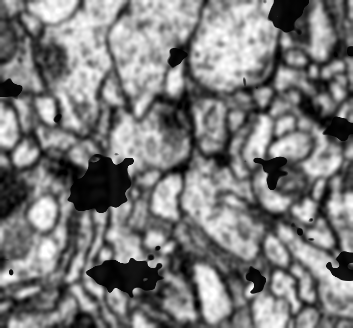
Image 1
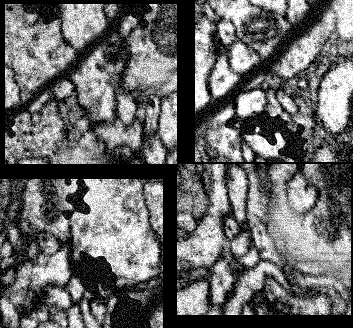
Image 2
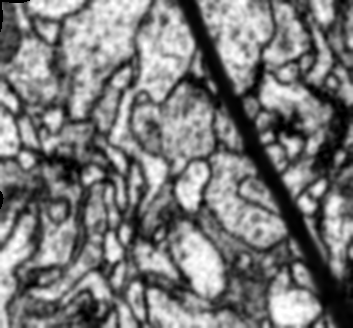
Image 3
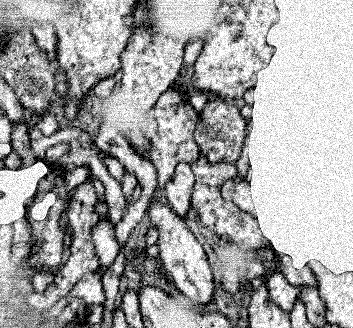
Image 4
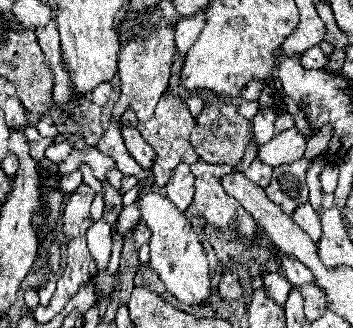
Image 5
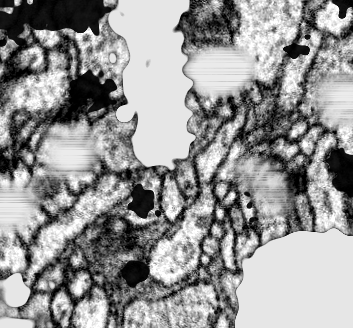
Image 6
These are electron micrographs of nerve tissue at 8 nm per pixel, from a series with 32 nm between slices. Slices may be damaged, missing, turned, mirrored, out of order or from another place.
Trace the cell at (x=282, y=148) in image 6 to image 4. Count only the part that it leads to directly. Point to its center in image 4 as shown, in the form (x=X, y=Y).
(x=56, y=151)

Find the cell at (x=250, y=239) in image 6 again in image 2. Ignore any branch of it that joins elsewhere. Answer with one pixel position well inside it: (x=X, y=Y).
(x=238, y=246)

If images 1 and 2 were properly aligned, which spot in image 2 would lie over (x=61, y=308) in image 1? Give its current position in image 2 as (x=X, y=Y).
(x=279, y=285)

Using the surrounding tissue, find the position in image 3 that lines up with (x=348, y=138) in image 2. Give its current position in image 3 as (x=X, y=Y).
(x=199, y=310)

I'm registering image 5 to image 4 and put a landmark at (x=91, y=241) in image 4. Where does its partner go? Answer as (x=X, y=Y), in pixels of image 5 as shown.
(x=86, y=246)

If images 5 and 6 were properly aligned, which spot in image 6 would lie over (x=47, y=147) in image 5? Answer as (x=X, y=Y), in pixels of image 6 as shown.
(x=299, y=144)

